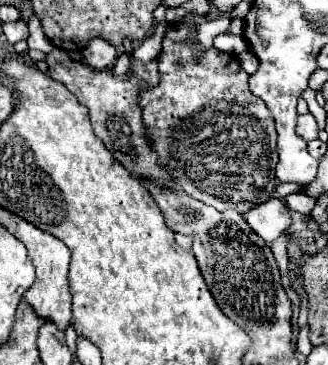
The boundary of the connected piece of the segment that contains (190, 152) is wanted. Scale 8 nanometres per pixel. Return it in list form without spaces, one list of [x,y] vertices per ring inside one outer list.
[[[187,18],[179,24],[167,24],[163,48],[157,58],[161,80],[157,86],[143,86],[139,90],[139,108],[143,112],[143,126],[147,128],[147,140],[159,156],[159,166],[167,168],[177,188],[219,212],[233,208],[245,214],[257,204],[267,202],[277,188],[273,170],[277,164],[277,134],[273,118],[263,100],[249,90],[249,74],[233,54],[213,46],[201,50],[201,44],[193,44],[193,40],[197,40],[197,26]]]

